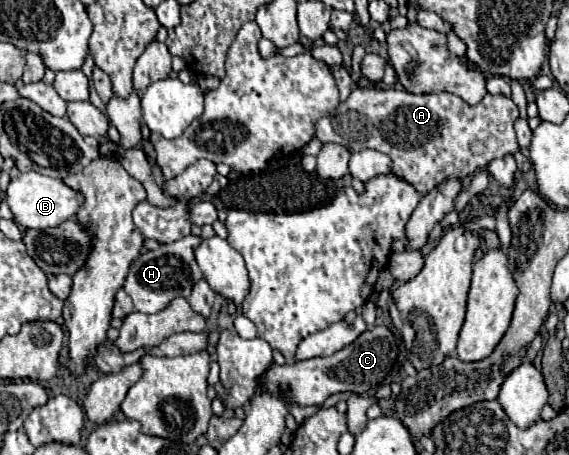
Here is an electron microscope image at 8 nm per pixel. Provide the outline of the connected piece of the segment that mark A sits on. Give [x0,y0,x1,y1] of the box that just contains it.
[315,87,519,193]

